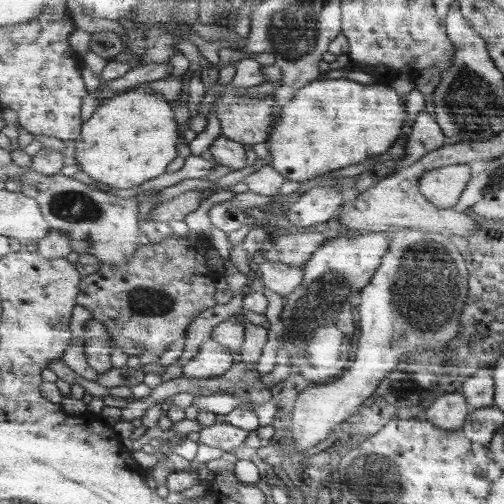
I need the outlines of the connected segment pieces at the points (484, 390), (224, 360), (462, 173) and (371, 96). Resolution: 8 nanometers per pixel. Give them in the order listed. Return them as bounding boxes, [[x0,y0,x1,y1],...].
[[462,368,494,410],[184,340,237,378],[418,164,470,208],[269,78,406,183]]

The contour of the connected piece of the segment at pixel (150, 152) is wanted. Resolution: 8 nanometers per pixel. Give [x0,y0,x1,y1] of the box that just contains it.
[72,82,180,194]

